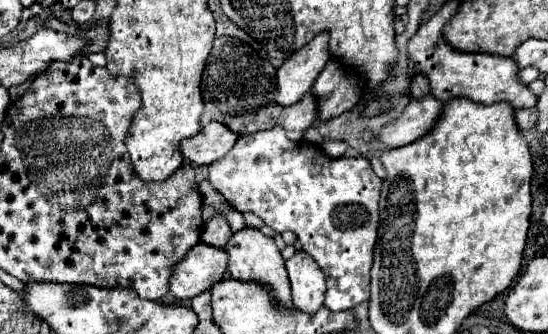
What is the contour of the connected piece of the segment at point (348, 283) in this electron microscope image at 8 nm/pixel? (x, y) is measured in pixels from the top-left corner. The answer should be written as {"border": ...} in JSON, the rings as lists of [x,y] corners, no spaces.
{"border":[[[271,128],[265,132],[255,132],[249,136],[239,136],[235,146],[217,162],[209,166],[209,182],[225,196],[225,200],[239,212],[253,212],[257,214],[269,228],[275,232],[285,232],[291,230],[299,236],[299,242],[303,244],[303,250],[321,266],[321,270],[327,276],[327,296],[325,296],[325,306],[333,312],[339,310],[351,310],[357,304],[369,300],[369,270],[373,264],[373,248],[377,242],[377,228],[379,228],[379,192],[381,192],[381,178],[371,170],[371,164],[367,158],[357,156],[357,158],[329,158],[321,152],[313,152],[313,146],[309,142],[293,142],[285,136],[283,128]]]}

